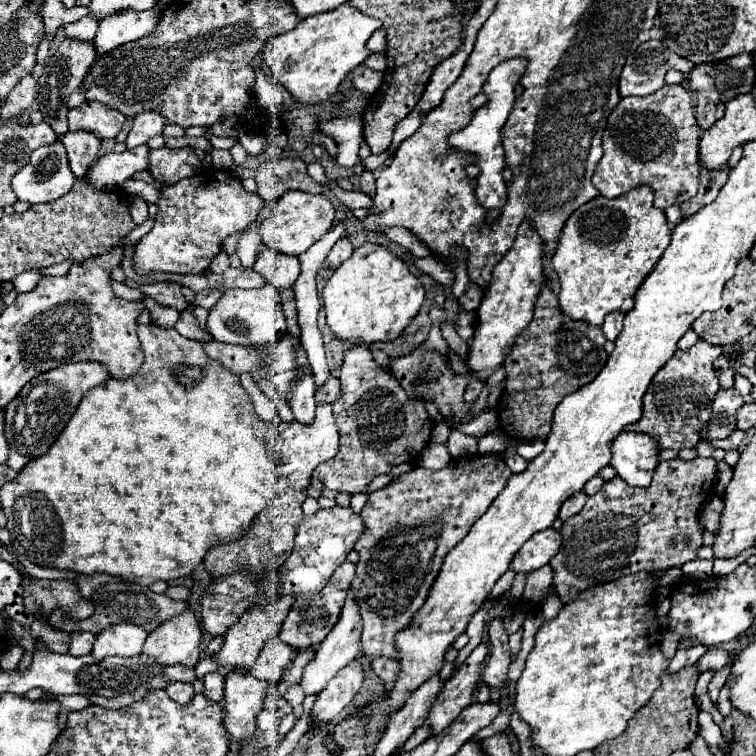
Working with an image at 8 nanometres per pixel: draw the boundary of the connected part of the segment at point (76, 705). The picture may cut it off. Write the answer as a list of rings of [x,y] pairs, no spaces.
[[[59,695],[57,701],[61,703],[63,711],[79,711],[79,709],[85,709],[91,705],[87,695]]]

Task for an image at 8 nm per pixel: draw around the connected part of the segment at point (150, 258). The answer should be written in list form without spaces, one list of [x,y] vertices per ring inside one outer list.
[[[201,171],[177,185],[163,187],[157,201],[155,227],[137,243],[133,269],[137,275],[147,273],[203,273],[213,257],[221,253],[223,241],[253,223],[263,209],[259,193],[247,193],[241,179],[231,171]]]

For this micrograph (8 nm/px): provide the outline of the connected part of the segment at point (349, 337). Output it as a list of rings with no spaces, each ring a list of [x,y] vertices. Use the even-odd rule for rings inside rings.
[[[365,243],[343,261],[323,289],[327,325],[337,339],[349,343],[385,343],[397,339],[419,313],[425,289],[407,265],[391,251]]]

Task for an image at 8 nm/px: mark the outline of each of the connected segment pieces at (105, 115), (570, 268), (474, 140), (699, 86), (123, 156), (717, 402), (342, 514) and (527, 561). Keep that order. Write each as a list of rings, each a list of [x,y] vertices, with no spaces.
[[[85,101],[83,105],[69,111],[67,123],[69,123],[69,131],[83,129],[97,133],[101,139],[113,139],[121,131],[125,123],[125,115],[113,111],[111,107],[105,107],[103,103]]]
[[[647,185],[635,187],[615,199],[597,197],[591,203],[585,203],[565,223],[557,253],[553,255],[553,267],[561,283],[561,293],[559,293],[561,311],[569,315],[573,321],[585,321],[589,325],[599,325],[599,327],[609,311],[627,313],[633,307],[635,291],[653,271],[653,267],[657,265],[669,243],[671,243],[669,221],[665,213],[653,205],[653,189]]]
[[[511,59],[505,63],[499,63],[493,69],[493,73],[489,75],[487,83],[483,85],[483,93],[489,97],[489,103],[485,107],[477,109],[477,113],[473,115],[473,119],[469,121],[469,125],[465,129],[461,129],[449,137],[451,147],[467,151],[477,157],[477,167],[481,169],[481,175],[475,179],[477,181],[475,195],[485,209],[501,209],[507,203],[507,187],[501,177],[501,173],[505,169],[503,147],[501,147],[501,127],[505,125],[507,115],[511,113],[511,109],[515,105],[513,89],[519,83],[523,71],[525,71],[525,59]]]
[[[741,53],[735,57],[729,57],[721,63],[707,63],[707,65],[697,65],[689,73],[689,87],[697,95],[697,123],[701,129],[709,129],[715,123],[715,107],[717,103],[727,103],[735,95],[743,95],[751,91],[755,85],[755,65],[753,57],[749,53]]]
[[[147,145],[135,147],[133,151],[125,149],[123,153],[107,153],[89,167],[85,179],[89,179],[93,187],[113,191],[115,187],[121,187],[133,173],[145,171],[147,161],[149,161]]]
[[[719,389],[713,399],[713,411],[711,421],[705,431],[701,431],[701,441],[713,441],[713,439],[725,439],[737,429],[737,411],[745,405],[743,397],[737,389]]]
[[[333,507],[333,509],[319,509],[315,515],[305,517],[295,535],[295,547],[289,555],[289,561],[279,569],[281,571],[281,593],[291,595],[295,599],[319,593],[333,571],[345,563],[347,555],[353,551],[355,541],[361,537],[363,523],[361,515],[353,513],[351,507]]]
[[[545,529],[535,533],[513,557],[509,569],[515,573],[529,573],[543,565],[549,565],[553,555],[557,555],[561,547],[561,533],[555,529]]]

